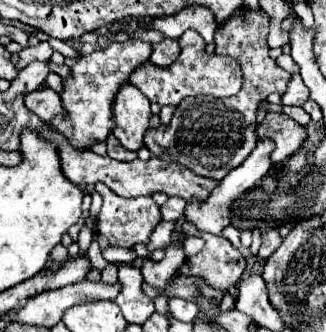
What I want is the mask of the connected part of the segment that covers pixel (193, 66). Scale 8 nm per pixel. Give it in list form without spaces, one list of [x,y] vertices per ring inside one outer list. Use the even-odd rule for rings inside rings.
[[[188,29],[180,39],[180,55],[170,67],[156,67],[150,61],[142,63],[130,75],[130,83],[138,87],[150,101],[158,105],[178,105],[188,95],[212,95],[212,97],[230,97],[236,95],[242,87],[242,73],[230,57],[206,55],[206,41],[194,31]]]

